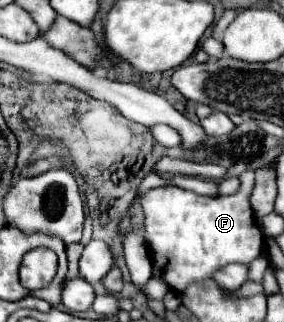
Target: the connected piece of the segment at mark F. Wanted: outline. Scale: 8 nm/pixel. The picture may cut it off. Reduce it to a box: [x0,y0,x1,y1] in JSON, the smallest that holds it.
[138,171,264,293]

